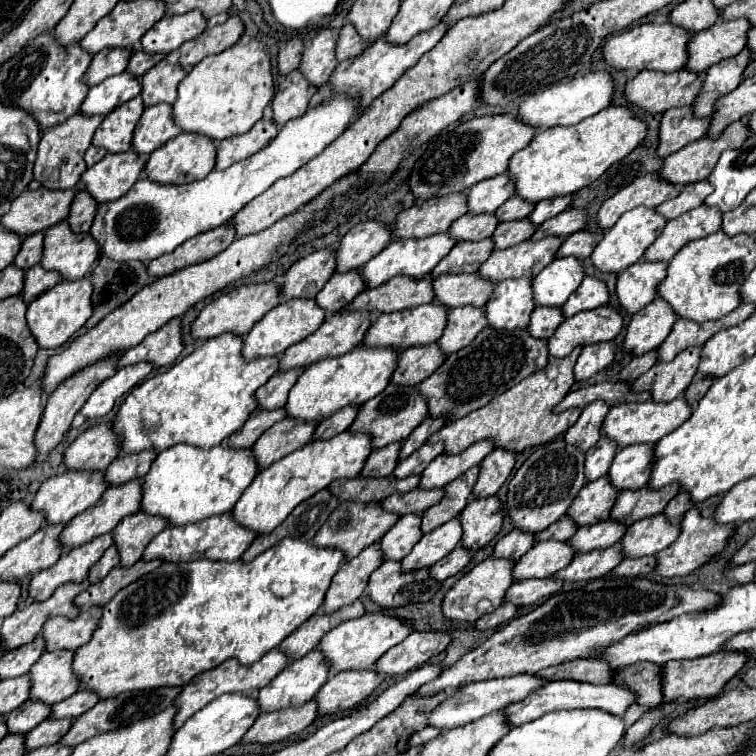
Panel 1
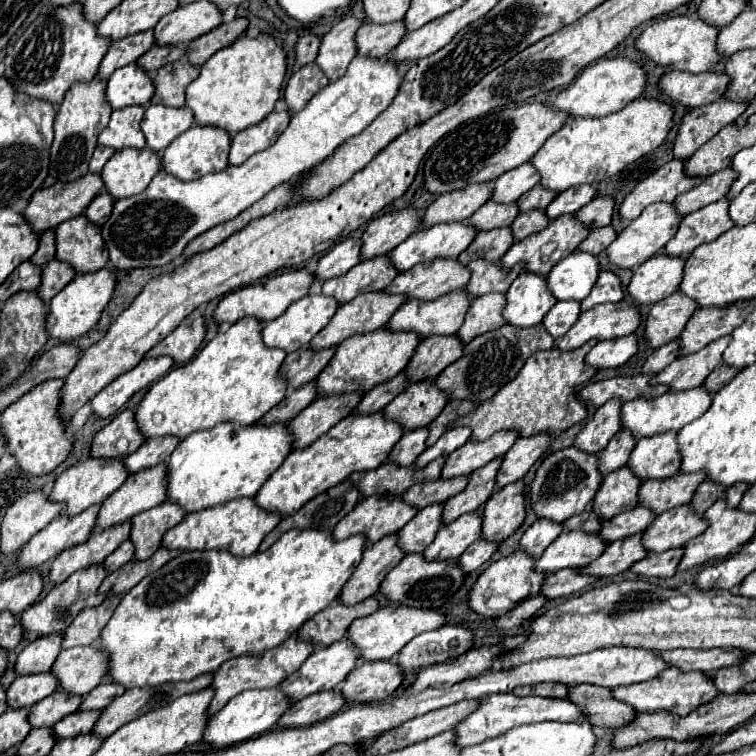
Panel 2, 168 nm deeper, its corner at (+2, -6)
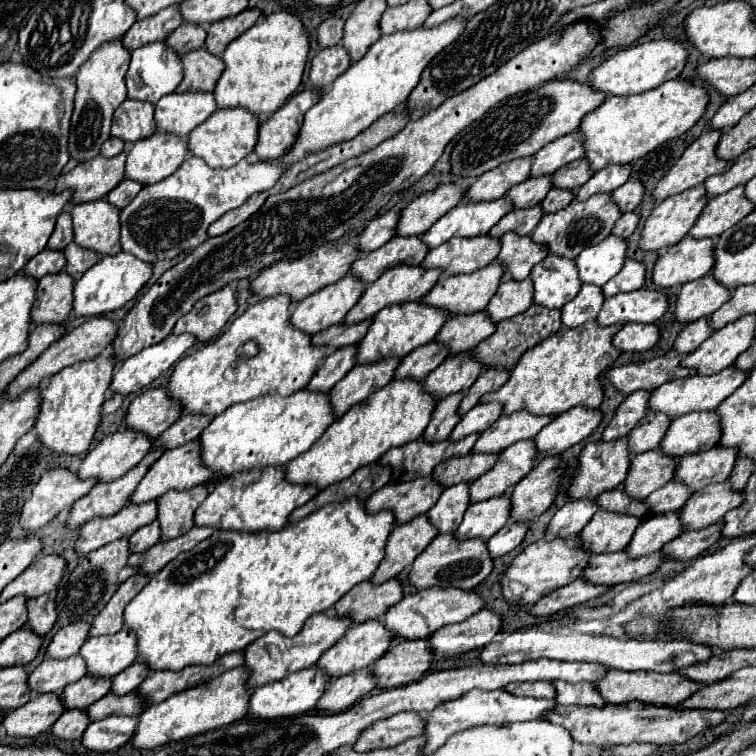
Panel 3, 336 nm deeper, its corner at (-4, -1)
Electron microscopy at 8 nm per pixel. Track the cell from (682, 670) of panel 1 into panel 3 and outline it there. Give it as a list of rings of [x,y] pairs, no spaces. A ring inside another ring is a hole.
[[[610,669],[604,679],[596,683],[596,689],[600,691],[602,699],[606,703],[628,703],[628,701],[642,701],[650,705],[680,705],[690,695],[694,695],[700,687],[696,681],[690,681],[688,677],[682,677],[680,673],[654,673],[654,671],[618,671]]]

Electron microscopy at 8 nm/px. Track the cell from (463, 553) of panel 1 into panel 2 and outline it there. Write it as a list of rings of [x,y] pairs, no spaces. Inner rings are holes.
[[[482,538],[482,540],[478,540],[476,544],[468,546],[468,550],[460,556],[460,566],[462,566],[466,572],[474,572],[474,570],[478,570],[484,562],[488,562],[496,550],[498,550],[498,542],[486,542],[486,540]]]

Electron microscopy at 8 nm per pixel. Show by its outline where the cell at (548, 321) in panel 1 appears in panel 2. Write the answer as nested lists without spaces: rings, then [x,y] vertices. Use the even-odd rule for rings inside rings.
[[[572,300],[572,302],[558,302],[544,316],[544,326],[554,338],[560,338],[572,328],[572,324],[576,324],[580,312],[582,312],[580,310],[580,302],[576,302],[576,300]]]

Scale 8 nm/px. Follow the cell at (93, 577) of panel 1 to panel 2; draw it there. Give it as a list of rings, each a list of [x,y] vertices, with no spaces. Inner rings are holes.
[[[126,540],[124,544],[120,544],[106,560],[104,560],[104,566],[108,572],[114,572],[118,570],[120,566],[124,566],[126,562],[130,562],[134,558],[134,544],[132,540]]]

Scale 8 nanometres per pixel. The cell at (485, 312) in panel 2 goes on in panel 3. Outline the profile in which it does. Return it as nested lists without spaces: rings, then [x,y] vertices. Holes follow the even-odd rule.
[[[502,281],[498,285],[498,291],[490,299],[486,313],[492,319],[492,323],[498,323],[502,319],[510,319],[514,315],[520,315],[532,305],[532,281]]]

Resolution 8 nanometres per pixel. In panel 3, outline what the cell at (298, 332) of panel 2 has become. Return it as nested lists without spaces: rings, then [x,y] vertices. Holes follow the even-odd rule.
[[[346,275],[340,281],[298,301],[290,315],[290,323],[308,335],[316,335],[330,325],[342,323],[344,315],[356,305],[362,291],[364,285],[356,277]]]

